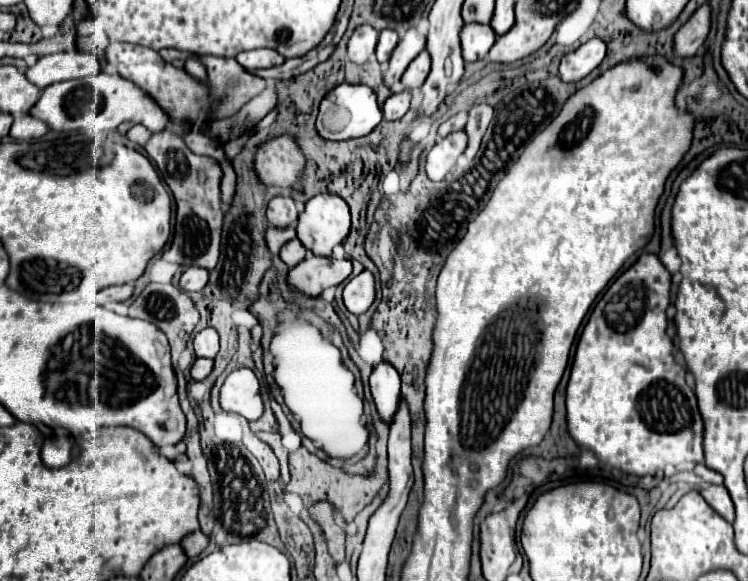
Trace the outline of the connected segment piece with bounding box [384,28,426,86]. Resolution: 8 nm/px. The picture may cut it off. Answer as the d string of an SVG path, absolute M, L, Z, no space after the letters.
M408 28L406 34L400 38L396 50L392 52L388 70L384 74L384 82L388 86L398 86L404 70L408 64L426 48L426 36L418 28Z

